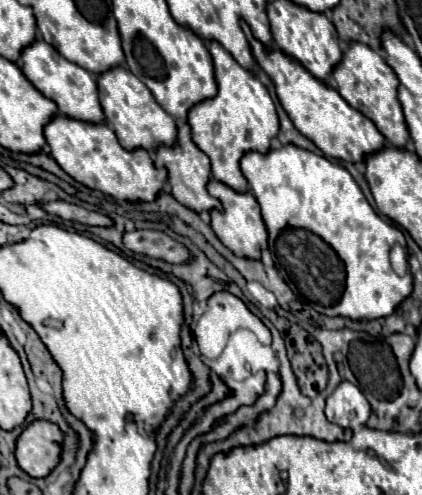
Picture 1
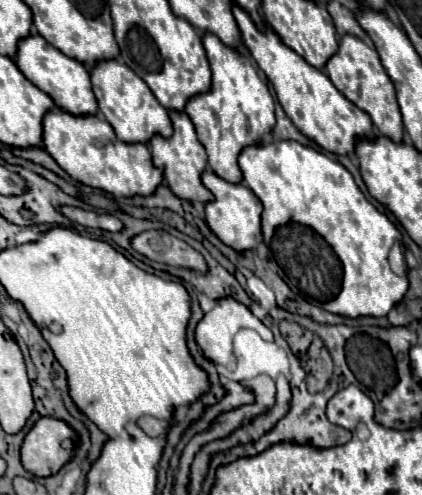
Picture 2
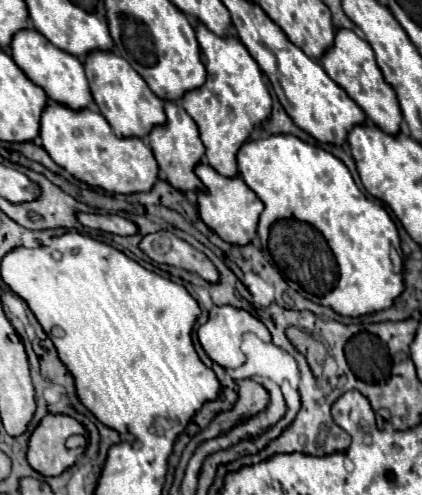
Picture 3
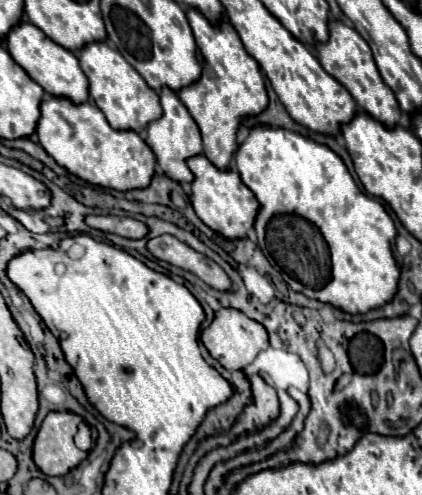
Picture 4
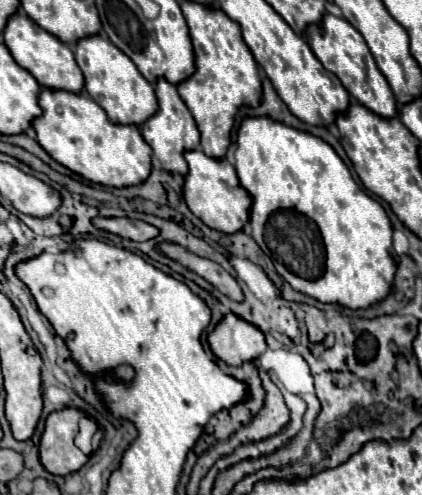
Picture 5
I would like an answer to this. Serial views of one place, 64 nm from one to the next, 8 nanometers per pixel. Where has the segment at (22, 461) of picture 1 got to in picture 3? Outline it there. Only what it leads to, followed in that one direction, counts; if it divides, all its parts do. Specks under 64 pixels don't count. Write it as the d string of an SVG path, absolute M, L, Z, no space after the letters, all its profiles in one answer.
M48 414L34 428L26 460L40 476L60 476L70 468L82 450L68 450L66 440L72 434L82 434L84 428L74 418L64 414Z

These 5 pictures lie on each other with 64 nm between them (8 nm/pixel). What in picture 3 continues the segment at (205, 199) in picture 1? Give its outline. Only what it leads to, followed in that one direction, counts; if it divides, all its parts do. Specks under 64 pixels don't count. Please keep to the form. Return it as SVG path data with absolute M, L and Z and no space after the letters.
M166 102L164 110L166 110L166 116L168 116L166 124L156 126L148 134L148 142L150 142L150 148L152 148L154 156L156 156L156 162L158 162L160 170L164 172L166 182L170 182L178 192L204 190L202 182L194 174L194 168L202 162L202 156L204 156L204 144L202 144L202 140L198 136L198 128L196 128L194 120L186 114L186 110L180 104Z

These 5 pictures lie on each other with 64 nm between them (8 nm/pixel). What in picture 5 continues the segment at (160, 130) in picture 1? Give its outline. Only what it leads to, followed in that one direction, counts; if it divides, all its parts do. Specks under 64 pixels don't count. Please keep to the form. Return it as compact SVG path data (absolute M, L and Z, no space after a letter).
M88 36L78 40L74 46L74 56L86 78L86 92L92 96L92 100L96 100L96 104L100 104L100 108L104 108L104 112L108 112L108 120L116 120L116 124L140 126L144 124L144 120L148 120L148 116L152 116L152 112L156 112L156 92L152 84L138 72L134 62L124 52L120 52L106 36Z

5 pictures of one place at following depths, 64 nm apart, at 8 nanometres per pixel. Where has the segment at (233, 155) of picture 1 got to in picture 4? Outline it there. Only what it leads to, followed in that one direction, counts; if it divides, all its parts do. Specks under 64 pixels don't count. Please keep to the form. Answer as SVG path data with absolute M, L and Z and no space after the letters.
M190 8L188 20L196 38L196 44L202 52L202 78L178 92L180 102L188 108L190 116L196 120L200 132L202 132L202 144L204 144L204 156L218 168L228 170L234 150L238 148L236 136L242 124L244 116L256 116L266 110L268 106L268 94L264 86L264 78L260 72L258 62L246 52L240 36L232 28L230 22L222 22L218 26L212 26L198 10Z

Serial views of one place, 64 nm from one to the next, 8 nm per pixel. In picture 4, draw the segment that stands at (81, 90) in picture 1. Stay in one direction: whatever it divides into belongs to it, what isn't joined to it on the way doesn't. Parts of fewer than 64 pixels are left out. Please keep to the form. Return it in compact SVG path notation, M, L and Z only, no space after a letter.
M22 22L20 26L16 26L8 34L6 42L8 52L16 60L16 64L20 64L24 72L28 72L28 76L32 76L32 80L36 80L44 88L44 92L48 92L50 96L68 96L68 100L76 100L76 104L88 100L88 78L84 76L84 72L80 72L80 64L74 52L52 42L40 28L30 22Z

